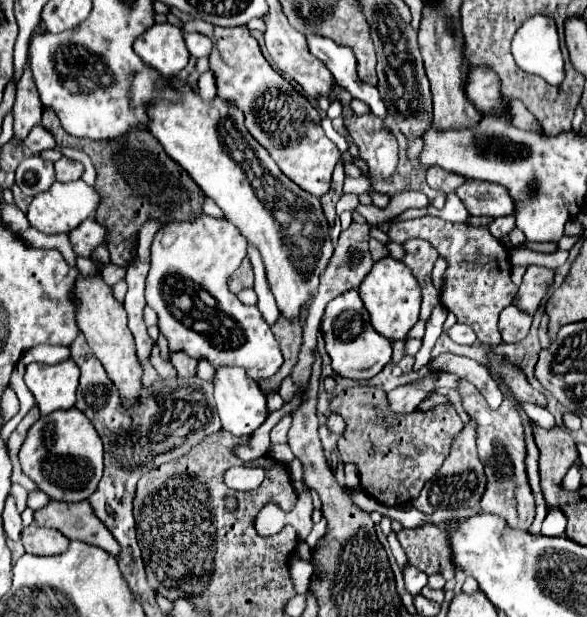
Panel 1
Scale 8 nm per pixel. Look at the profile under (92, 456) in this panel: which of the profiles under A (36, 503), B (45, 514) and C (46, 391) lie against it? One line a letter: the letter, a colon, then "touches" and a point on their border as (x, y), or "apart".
A: touches (45, 493)
B: touches (68, 502)
C: touches (57, 409)

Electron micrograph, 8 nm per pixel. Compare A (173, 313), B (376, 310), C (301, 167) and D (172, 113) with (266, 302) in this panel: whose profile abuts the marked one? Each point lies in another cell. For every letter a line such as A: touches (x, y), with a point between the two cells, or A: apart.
A: touches (263, 316)
B: apart
C: apart
D: touches (265, 277)

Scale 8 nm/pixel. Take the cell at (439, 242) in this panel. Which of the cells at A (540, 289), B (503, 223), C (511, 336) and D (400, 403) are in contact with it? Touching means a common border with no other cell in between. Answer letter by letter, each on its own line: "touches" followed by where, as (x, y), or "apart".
A: touches (516, 295)
B: touches (491, 234)
C: touches (497, 322)
D: apart

